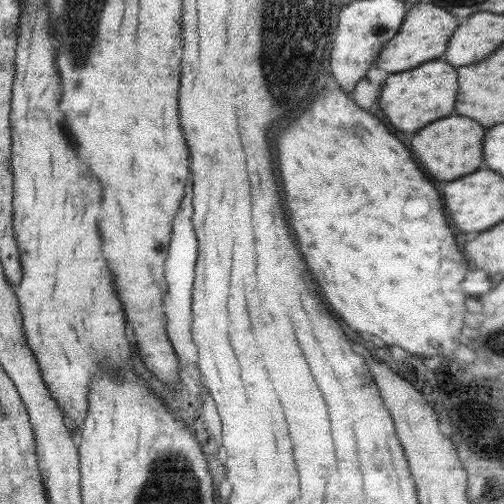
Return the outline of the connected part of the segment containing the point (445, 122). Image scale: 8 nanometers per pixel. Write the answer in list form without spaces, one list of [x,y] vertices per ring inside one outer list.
[[[448,116],[442,120],[436,120],[422,128],[412,138],[412,152],[416,158],[424,164],[426,172],[432,174],[436,180],[456,180],[460,176],[472,174],[478,168],[484,168],[484,154],[482,154],[482,140],[484,140],[486,128],[480,126],[472,118],[464,116]]]

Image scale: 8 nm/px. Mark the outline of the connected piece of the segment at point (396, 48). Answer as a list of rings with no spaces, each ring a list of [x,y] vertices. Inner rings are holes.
[[[418,2],[408,16],[404,18],[404,24],[400,26],[400,32],[395,34],[386,47],[380,52],[376,66],[386,70],[386,72],[404,72],[410,68],[416,68],[428,60],[436,60],[446,52],[448,48],[448,40],[452,38],[452,34],[456,32],[456,28],[460,26],[458,18],[454,14],[450,14],[444,8],[438,8],[434,4],[422,4]]]

